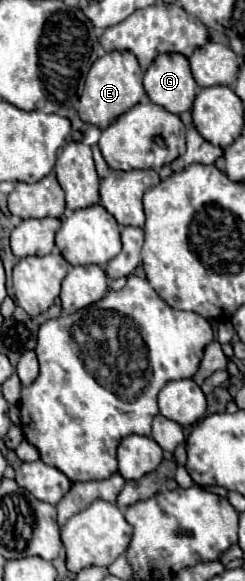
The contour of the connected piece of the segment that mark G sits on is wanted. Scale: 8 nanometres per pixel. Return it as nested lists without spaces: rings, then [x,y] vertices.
[[[178,52],[156,56],[144,74],[144,90],[154,104],[172,114],[190,110],[196,96],[196,82],[190,74],[188,60]]]

